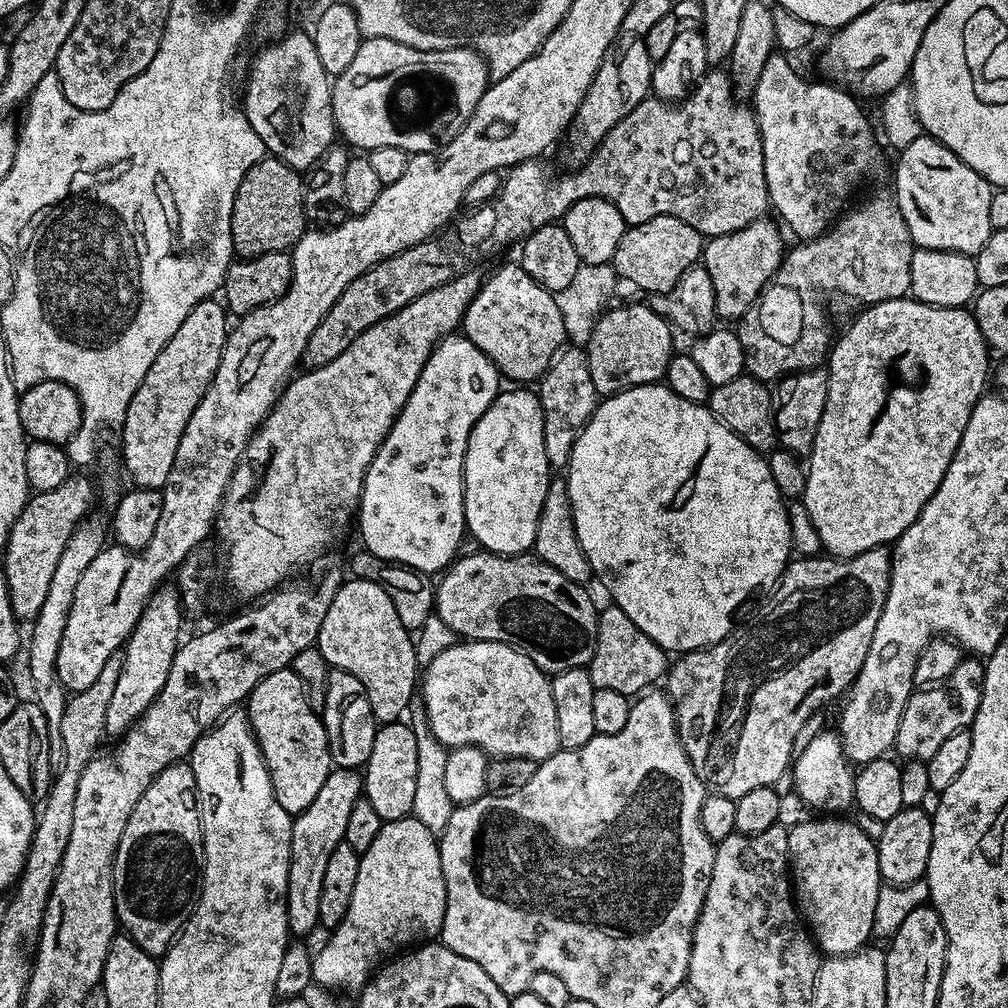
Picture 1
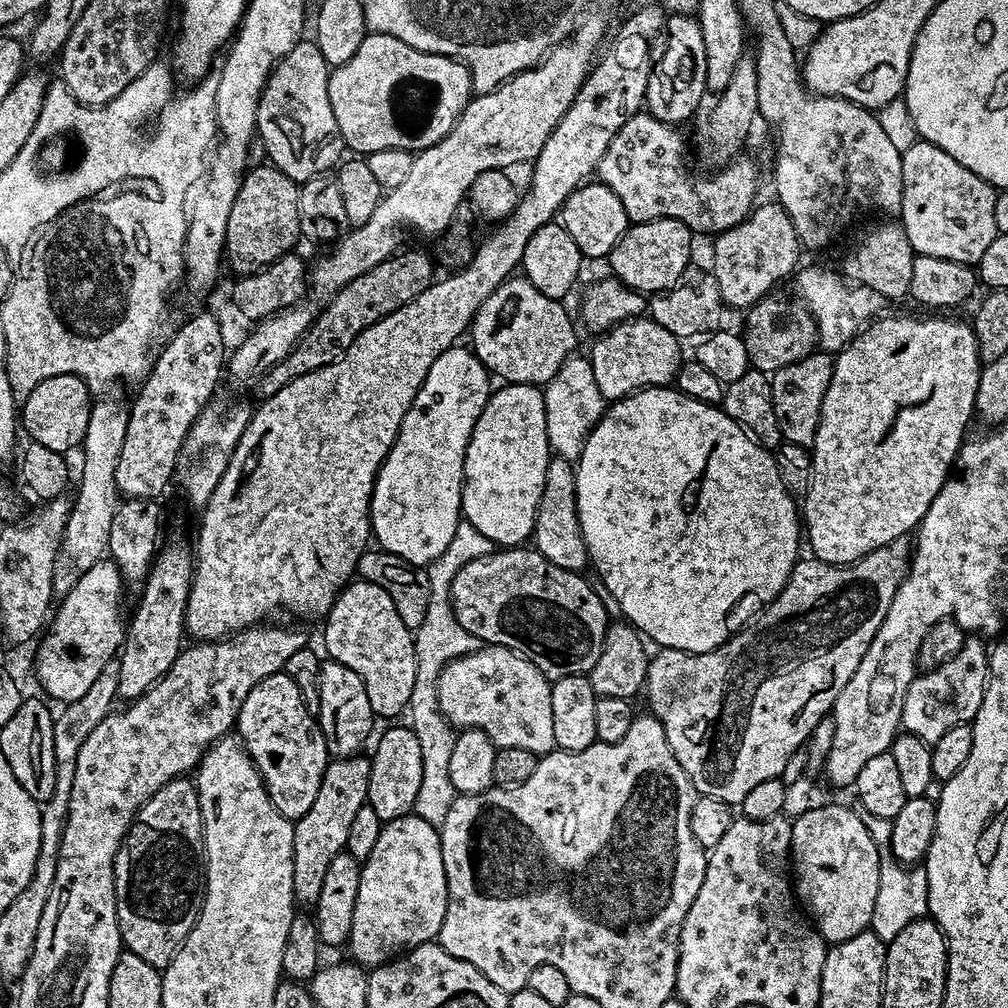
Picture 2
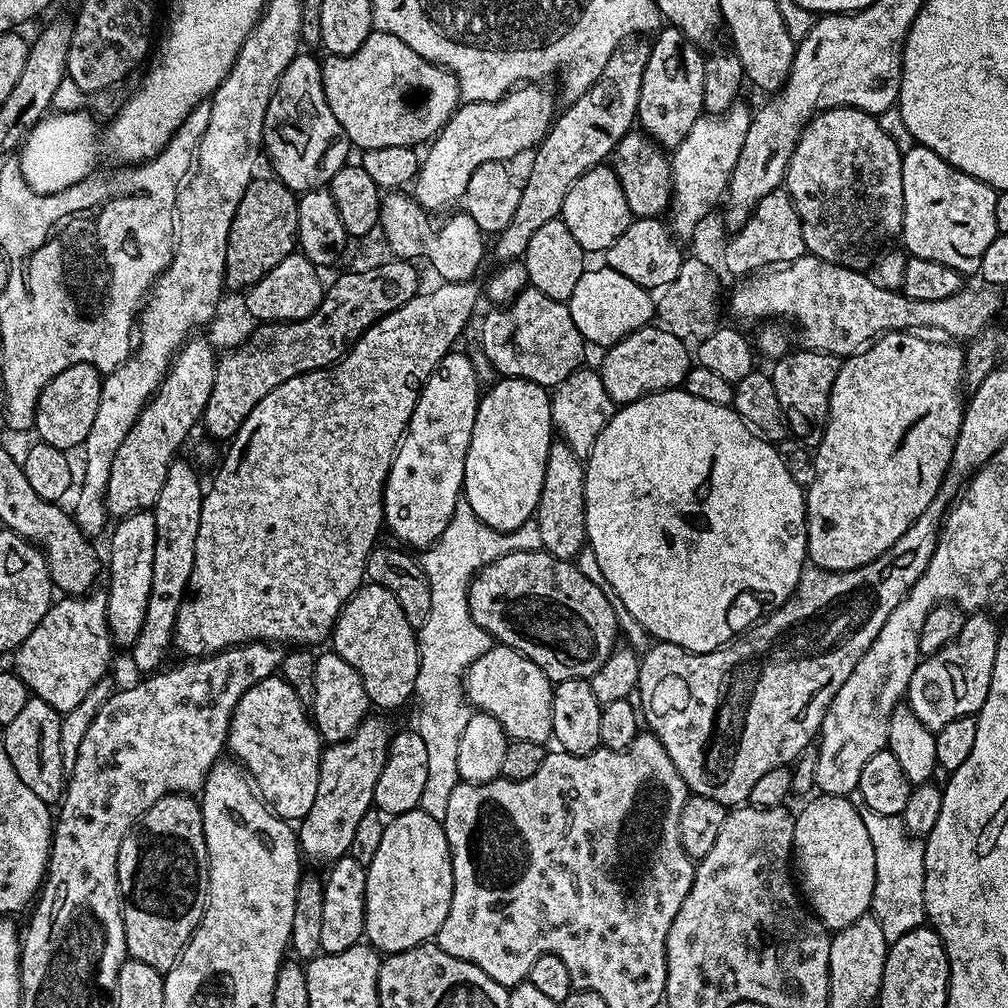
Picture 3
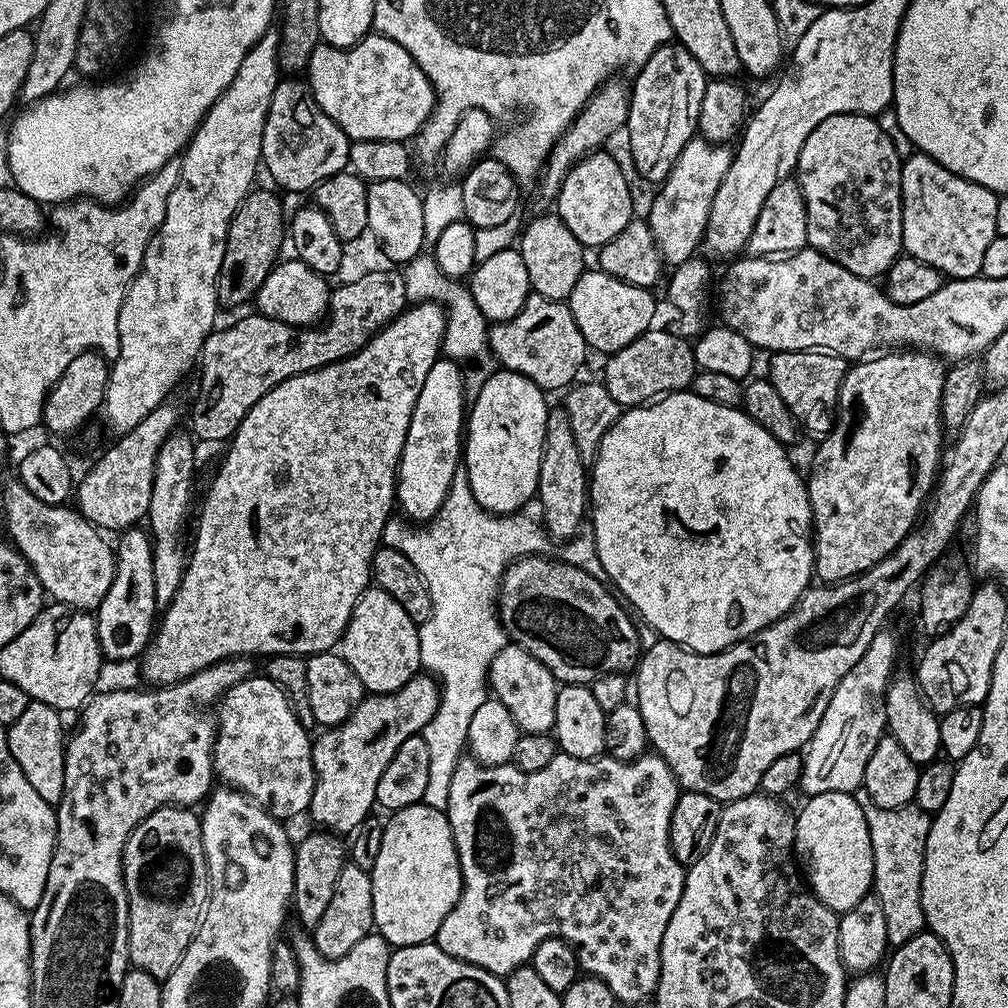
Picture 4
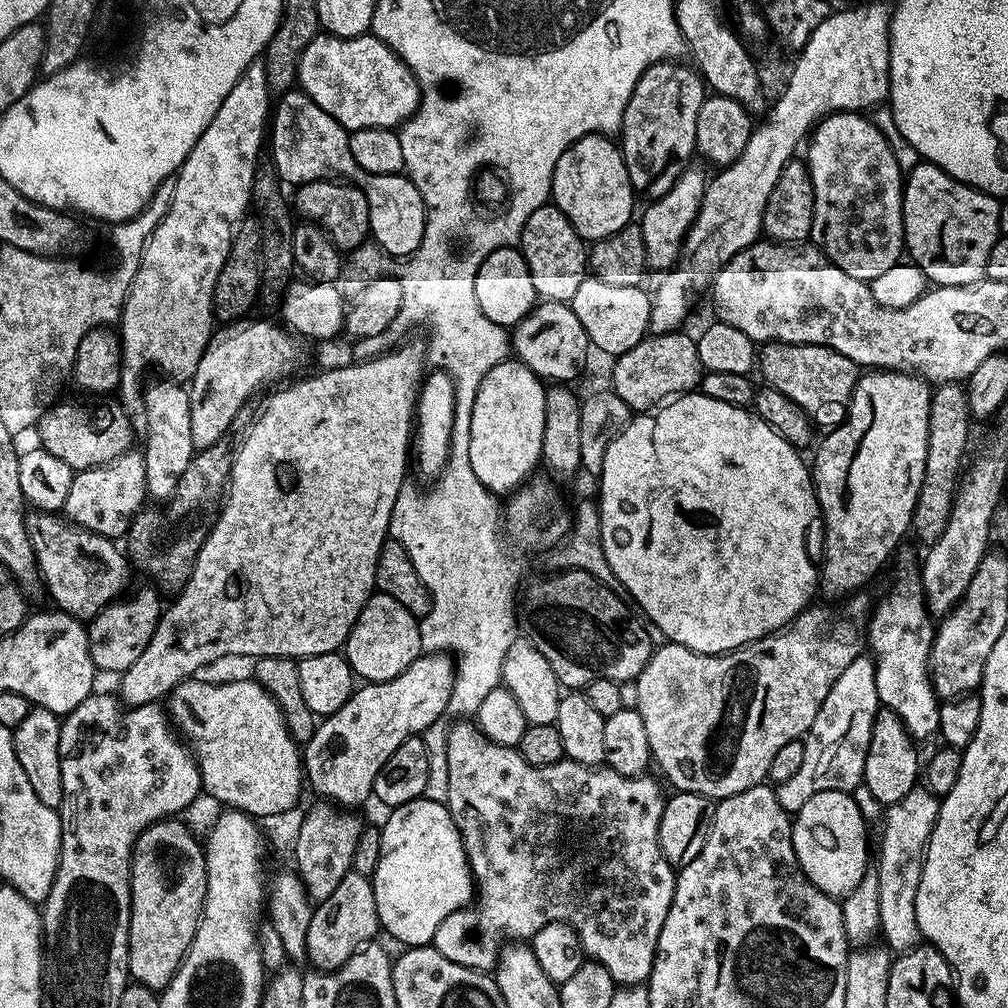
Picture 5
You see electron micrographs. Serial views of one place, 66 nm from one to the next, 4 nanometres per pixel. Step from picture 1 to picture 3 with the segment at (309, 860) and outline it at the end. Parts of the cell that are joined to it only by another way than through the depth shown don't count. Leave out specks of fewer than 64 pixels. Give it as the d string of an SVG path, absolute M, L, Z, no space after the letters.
M369 714L348 740L328 744L321 751L318 794L314 794L310 814L306 814L298 824L298 847L307 859L309 856L328 866L339 856L349 855L358 821L373 807L374 786L378 786L378 774L382 774L382 766L386 766L393 735L394 728L386 721Z

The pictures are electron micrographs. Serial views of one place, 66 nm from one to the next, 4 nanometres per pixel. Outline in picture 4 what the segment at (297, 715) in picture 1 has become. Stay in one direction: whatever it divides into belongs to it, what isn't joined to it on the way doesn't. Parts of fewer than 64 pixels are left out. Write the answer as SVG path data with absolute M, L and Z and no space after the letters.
M253 674L248 676L242 682L238 682L238 686L234 686L223 696L218 704L218 723L216 726L216 741L212 747L212 771L217 781L223 782L227 787L236 789L237 792L243 792L245 797L253 800L256 805L268 810L269 816L276 817L277 821L288 822L291 816L304 816L308 811L312 795L314 794L314 786L316 785L316 775L314 774L314 766L312 765L312 741L313 737L308 736L309 729L302 723L298 722L298 718L294 714L294 710L290 706L290 702L286 698L286 694L275 682L267 676L267 674Z

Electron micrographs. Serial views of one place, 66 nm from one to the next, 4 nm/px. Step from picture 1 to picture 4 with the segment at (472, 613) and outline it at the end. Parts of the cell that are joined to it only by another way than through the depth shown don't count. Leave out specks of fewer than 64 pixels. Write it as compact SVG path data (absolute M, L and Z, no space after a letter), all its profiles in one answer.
M544 554L524 556L510 564L500 579L498 611L500 624L509 641L534 654L534 658L538 658L538 662L542 662L561 685L591 685L602 673L623 673L624 668L631 669L642 655L642 643L628 617L629 609L617 599L605 581L586 574L586 570L578 570L578 566L570 566L558 558L548 558Z

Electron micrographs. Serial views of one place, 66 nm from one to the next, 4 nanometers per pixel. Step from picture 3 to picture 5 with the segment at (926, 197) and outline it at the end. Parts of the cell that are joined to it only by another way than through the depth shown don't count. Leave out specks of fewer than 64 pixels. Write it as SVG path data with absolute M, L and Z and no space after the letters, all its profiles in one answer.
M927 162L916 164L907 173L904 186L904 246L911 263L921 268L929 282L941 288L970 286L985 279L986 258L990 258L996 237L1001 235L1000 205L995 195L958 182L938 166Z

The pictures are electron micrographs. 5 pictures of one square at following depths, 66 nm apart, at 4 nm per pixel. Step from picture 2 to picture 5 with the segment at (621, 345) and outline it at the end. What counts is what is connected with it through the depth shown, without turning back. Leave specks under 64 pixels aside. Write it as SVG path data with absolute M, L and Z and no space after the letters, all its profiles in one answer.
M684 330L648 334L633 349L626 350L625 353L615 357L613 364L616 365L612 368L611 391L616 392L618 398L622 398L622 402L626 402L626 406L636 414L647 413L663 405L669 398L693 391L699 385L702 375L696 340L688 337Z

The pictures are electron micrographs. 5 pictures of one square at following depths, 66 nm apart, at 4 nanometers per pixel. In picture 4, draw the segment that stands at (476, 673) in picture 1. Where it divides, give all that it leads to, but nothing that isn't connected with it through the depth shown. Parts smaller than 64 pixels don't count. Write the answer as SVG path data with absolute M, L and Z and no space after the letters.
M514 643L505 644L503 650L496 655L494 662L488 668L488 686L491 695L500 700L502 706L506 706L506 710L510 710L510 714L521 733L552 732L558 681L550 674L550 670L546 670L546 666L542 666L542 662L538 662L538 658L534 658L534 654L530 654L524 648L519 648Z

